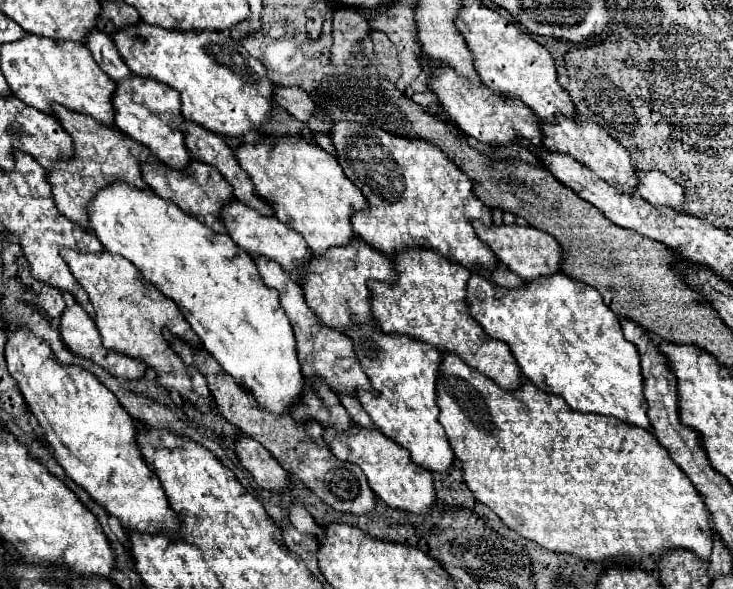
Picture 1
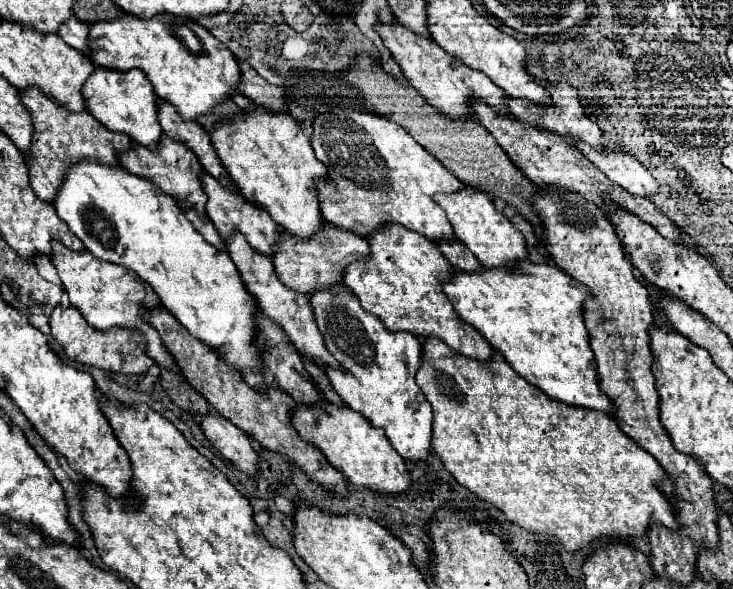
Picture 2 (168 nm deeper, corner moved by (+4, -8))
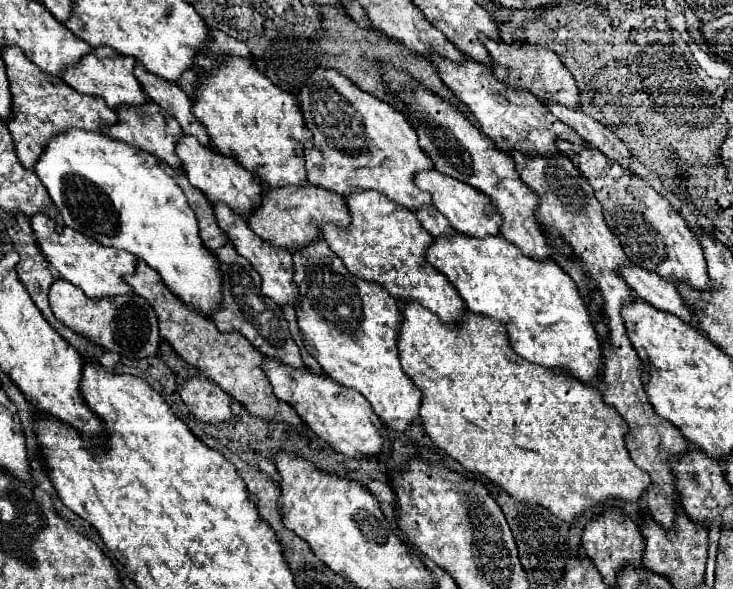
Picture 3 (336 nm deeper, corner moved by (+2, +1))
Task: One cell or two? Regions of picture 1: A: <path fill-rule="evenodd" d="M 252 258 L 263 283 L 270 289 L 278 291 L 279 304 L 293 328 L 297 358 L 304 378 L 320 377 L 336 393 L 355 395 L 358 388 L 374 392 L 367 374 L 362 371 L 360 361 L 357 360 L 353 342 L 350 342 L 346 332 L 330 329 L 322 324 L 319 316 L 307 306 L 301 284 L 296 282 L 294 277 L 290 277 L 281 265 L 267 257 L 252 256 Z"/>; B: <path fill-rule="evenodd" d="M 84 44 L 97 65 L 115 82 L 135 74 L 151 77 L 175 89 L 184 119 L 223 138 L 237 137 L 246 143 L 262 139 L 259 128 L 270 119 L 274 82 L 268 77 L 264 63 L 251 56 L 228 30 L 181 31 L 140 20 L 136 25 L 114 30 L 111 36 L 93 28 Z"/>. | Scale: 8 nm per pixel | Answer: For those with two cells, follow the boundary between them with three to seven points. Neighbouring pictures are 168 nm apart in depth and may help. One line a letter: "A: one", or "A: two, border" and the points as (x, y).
A: one
B: two, border (110, 36), (122, 62), (132, 73)

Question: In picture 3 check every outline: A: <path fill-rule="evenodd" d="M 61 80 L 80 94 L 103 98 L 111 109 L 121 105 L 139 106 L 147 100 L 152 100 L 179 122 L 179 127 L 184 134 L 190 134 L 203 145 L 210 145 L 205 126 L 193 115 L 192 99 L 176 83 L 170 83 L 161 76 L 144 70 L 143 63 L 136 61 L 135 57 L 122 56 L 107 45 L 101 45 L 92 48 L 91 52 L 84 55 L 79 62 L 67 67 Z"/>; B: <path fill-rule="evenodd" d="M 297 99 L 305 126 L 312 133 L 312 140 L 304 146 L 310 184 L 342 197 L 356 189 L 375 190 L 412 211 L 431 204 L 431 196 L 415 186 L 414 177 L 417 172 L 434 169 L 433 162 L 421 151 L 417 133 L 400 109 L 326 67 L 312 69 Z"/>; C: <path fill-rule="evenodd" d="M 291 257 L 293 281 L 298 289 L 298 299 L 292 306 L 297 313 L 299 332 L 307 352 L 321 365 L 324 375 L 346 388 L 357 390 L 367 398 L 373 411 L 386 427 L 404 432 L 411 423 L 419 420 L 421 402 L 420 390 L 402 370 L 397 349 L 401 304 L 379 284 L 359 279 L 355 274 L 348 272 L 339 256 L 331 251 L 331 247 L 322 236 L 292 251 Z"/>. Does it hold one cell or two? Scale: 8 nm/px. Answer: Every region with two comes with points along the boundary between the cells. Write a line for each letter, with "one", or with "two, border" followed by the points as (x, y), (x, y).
A: two, border (136, 61), (133, 66), (134, 76), (148, 99)
B: one
C: one

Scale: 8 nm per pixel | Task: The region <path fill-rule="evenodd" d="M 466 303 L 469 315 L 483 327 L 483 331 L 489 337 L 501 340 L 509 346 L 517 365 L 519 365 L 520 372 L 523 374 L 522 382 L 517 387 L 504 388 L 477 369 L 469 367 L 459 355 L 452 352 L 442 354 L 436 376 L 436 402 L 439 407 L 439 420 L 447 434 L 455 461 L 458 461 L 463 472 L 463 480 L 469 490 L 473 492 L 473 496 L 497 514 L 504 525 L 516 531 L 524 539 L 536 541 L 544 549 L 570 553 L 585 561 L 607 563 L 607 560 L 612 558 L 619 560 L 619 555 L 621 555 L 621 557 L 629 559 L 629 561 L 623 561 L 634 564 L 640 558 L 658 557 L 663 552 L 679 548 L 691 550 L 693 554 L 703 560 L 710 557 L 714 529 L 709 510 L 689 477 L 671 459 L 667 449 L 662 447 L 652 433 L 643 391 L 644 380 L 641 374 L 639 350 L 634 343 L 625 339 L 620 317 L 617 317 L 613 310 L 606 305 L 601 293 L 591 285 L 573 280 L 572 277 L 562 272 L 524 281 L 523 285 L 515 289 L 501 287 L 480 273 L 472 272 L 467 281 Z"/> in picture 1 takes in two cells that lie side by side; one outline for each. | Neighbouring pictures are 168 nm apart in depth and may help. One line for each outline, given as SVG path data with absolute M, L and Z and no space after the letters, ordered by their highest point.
M472 272L467 281L466 303L469 315L489 337L509 346L523 377L544 393L561 397L578 413L617 418L629 425L652 430L643 391L639 350L625 339L620 317L606 305L597 289L562 272L524 281L515 289L501 287L480 273Z
M452 352L442 354L436 391L439 420L467 487L524 539L592 562L607 563L612 558L619 560L621 555L629 559L623 561L634 564L640 558L658 557L679 548L691 550L703 560L711 556L714 529L709 510L652 430L617 418L578 413L564 399L544 393L524 377L517 387L500 387Z

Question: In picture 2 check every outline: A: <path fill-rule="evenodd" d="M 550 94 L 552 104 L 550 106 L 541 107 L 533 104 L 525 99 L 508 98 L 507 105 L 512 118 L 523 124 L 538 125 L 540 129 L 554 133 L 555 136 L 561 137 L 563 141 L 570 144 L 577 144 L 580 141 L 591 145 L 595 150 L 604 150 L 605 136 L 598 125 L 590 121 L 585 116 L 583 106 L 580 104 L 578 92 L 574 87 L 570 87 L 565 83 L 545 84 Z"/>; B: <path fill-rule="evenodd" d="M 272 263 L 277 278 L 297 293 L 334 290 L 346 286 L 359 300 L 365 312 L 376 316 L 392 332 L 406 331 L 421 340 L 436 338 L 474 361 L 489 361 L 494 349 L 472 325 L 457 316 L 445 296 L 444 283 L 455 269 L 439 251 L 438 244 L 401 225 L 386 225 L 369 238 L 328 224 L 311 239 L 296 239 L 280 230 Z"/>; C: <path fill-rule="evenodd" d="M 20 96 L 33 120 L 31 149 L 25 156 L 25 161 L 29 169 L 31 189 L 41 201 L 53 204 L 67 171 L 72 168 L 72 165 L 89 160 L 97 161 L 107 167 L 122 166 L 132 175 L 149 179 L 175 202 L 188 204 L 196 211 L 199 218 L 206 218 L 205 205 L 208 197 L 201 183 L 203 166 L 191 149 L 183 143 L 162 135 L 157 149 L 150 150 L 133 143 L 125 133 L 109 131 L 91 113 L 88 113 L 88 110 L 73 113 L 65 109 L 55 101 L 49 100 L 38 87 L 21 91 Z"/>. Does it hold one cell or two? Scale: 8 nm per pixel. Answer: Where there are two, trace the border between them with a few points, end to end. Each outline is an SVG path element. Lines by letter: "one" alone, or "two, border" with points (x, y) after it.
A: one
B: two, border (368, 238), (368, 255), (363, 259), (354, 260), (344, 269), (342, 277), (344, 285)
C: two, border (133, 143), (128, 149), (118, 155), (120, 165)

